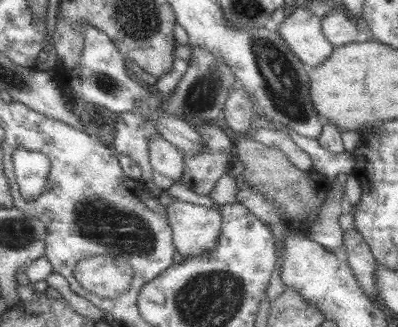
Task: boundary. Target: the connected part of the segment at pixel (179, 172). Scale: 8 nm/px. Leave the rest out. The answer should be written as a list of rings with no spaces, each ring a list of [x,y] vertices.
[[[158,135],[158,137],[152,139],[151,141],[151,165],[158,174],[168,177],[170,180],[177,182],[180,180],[181,182],[185,182],[185,171],[187,169],[186,156],[184,152],[180,152],[179,148],[176,147],[176,144],[170,143],[168,139],[164,139],[162,135]]]

